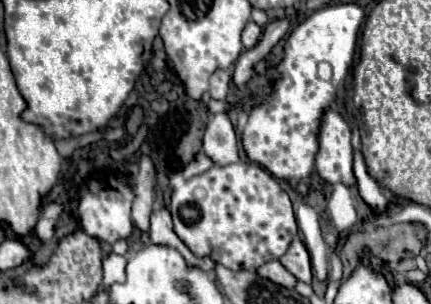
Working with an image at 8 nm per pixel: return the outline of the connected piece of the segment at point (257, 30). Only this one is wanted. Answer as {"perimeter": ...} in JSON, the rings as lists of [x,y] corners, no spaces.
{"perimeter":[[[253,20],[247,22],[247,26],[245,26],[245,30],[243,30],[243,46],[245,46],[245,48],[253,48],[253,46],[259,42],[261,32],[263,32],[263,28],[257,26]]]}

